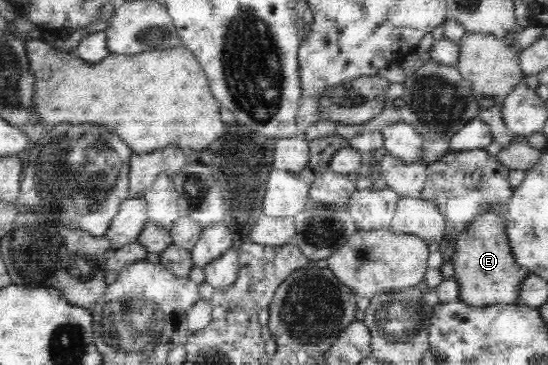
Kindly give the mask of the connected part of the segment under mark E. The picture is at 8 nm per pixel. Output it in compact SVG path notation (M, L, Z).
M480 214L475 216L470 226L458 234L456 250L453 254L453 277L458 281L458 300L469 306L494 306L494 304L517 304L521 282L530 273L516 263L506 231L505 215Z

